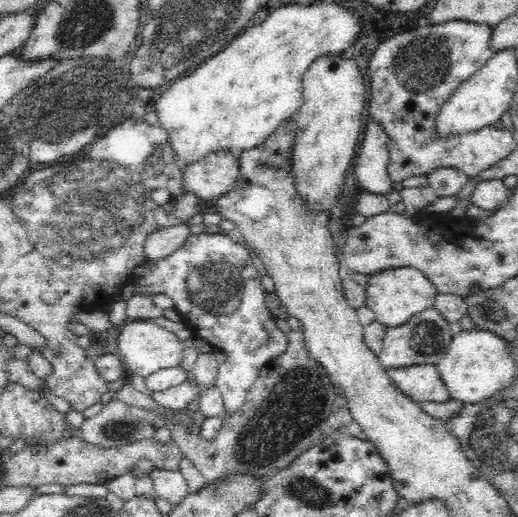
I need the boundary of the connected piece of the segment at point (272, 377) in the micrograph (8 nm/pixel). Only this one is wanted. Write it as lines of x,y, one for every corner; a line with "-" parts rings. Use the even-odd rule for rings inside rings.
299,328
286,334
288,346
283,354
272,358
263,365
258,379
253,383
247,393
245,402
238,411
230,416
225,416
217,436
208,444
203,442
198,435
190,431
190,427
177,419
178,411
170,410
157,404
149,397
136,389
132,383
125,382
116,392
116,398
126,402
129,406
153,411
164,426
170,430
170,436
178,446
182,457
187,457
203,475
205,482
212,484
216,480
231,480
236,474
250,473
250,476
262,478
265,482
276,471
288,467
302,453
313,447
329,431
329,416
333,410
333,402
337,398
336,386
330,381
326,370
317,361
314,361
306,349
303,331

